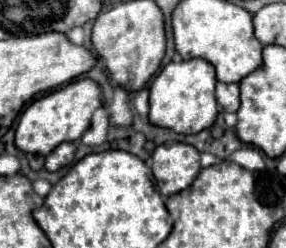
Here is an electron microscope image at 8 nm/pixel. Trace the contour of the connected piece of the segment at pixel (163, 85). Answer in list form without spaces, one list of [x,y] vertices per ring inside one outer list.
[[[205,59],[189,61],[171,61],[165,65],[149,87],[149,121],[157,127],[173,129],[175,133],[199,133],[213,125],[217,117],[217,99],[215,99],[215,69]]]

